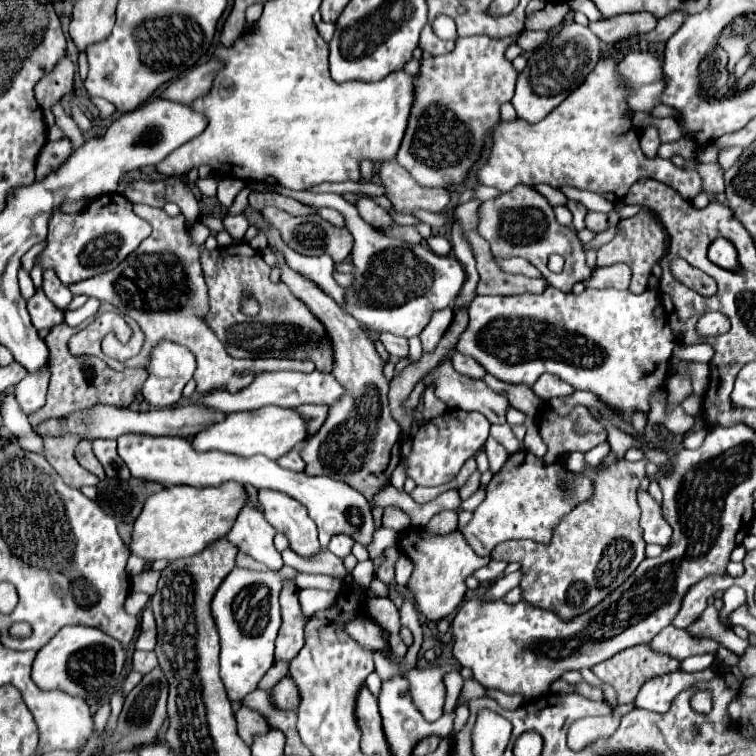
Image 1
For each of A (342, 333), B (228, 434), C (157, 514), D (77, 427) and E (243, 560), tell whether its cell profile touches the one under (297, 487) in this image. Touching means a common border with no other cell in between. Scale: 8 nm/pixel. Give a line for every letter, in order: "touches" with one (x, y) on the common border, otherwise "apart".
A: touches (342, 481)
B: touches (230, 452)
C: touches (204, 486)
D: touches (153, 436)
E: apart

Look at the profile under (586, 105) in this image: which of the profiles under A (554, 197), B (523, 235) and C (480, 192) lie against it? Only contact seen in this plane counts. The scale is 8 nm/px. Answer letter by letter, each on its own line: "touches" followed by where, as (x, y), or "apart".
A: touches (547, 184)
B: touches (518, 184)
C: touches (490, 186)

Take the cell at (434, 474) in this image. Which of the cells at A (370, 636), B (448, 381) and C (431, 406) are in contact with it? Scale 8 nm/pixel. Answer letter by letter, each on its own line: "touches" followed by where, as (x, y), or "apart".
A: apart
B: touches (471, 411)
C: touches (436, 416)

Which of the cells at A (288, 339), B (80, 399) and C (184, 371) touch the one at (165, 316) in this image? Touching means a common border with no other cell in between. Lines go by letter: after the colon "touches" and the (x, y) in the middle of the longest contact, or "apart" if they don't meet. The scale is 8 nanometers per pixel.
A: touches (222, 342)
B: touches (121, 369)
C: touches (159, 341)

